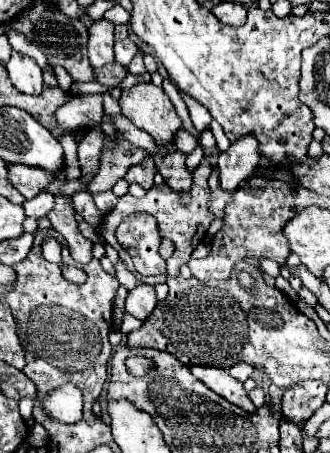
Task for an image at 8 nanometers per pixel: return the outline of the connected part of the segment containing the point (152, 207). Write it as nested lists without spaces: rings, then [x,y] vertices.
[[[204,158],[204,160],[200,162],[200,166],[192,172],[192,188],[186,192],[186,194],[190,196],[190,202],[188,202],[188,204],[182,200],[180,194],[172,192],[166,184],[162,184],[162,186],[152,186],[152,188],[144,194],[144,198],[134,198],[132,194],[122,196],[122,198],[118,200],[116,208],[110,210],[110,212],[104,216],[104,220],[102,220],[102,224],[100,224],[100,234],[106,238],[106,242],[108,242],[110,246],[119,252],[120,256],[129,256],[128,252],[121,249],[119,243],[116,243],[116,238],[114,238],[114,232],[116,232],[118,224],[120,224],[128,214],[134,214],[134,212],[152,214],[152,216],[156,218],[156,222],[158,222],[160,236],[162,236],[162,238],[168,238],[168,240],[172,240],[172,242],[176,244],[174,254],[172,254],[170,260],[166,262],[166,268],[168,268],[166,274],[168,274],[168,276],[178,276],[180,266],[190,260],[192,250],[200,244],[200,240],[204,238],[204,234],[206,234],[210,222],[214,220],[214,214],[208,210],[208,200],[210,200],[208,179],[211,172],[212,166],[210,166],[210,162]]]

